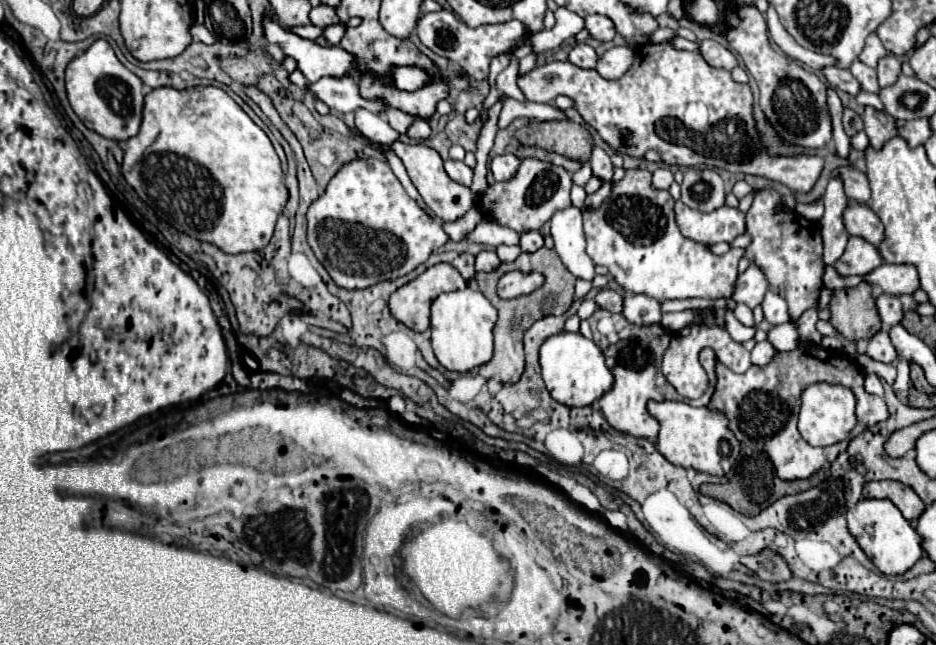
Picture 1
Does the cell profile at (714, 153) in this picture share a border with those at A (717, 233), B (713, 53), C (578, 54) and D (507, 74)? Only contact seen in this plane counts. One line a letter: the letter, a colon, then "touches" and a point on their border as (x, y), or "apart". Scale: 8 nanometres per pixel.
A: apart
B: touches (713, 65)
C: touches (579, 67)
D: touches (521, 89)

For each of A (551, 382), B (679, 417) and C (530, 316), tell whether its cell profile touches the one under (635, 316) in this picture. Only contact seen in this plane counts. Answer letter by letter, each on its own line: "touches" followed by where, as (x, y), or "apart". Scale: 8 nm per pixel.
A: apart
B: apart
C: apart

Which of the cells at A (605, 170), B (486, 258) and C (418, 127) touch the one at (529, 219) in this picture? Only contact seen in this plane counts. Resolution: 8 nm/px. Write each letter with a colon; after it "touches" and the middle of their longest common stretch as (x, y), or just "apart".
A: apart
B: apart
C: apart

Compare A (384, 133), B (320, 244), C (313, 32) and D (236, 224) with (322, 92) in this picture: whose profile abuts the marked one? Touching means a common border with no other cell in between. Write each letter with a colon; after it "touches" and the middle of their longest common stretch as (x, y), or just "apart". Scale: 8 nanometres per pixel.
A: touches (367, 109)
B: apart
C: apart
D: apart

